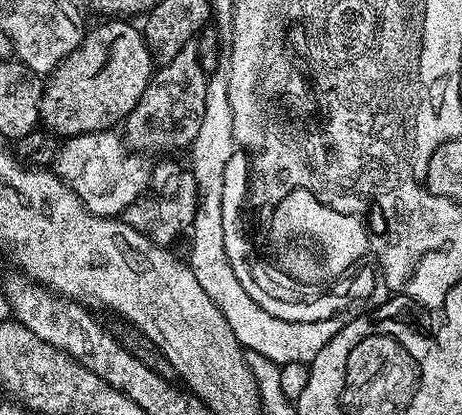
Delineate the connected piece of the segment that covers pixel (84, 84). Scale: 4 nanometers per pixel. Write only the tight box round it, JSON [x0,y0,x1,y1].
[39,18,153,138]

